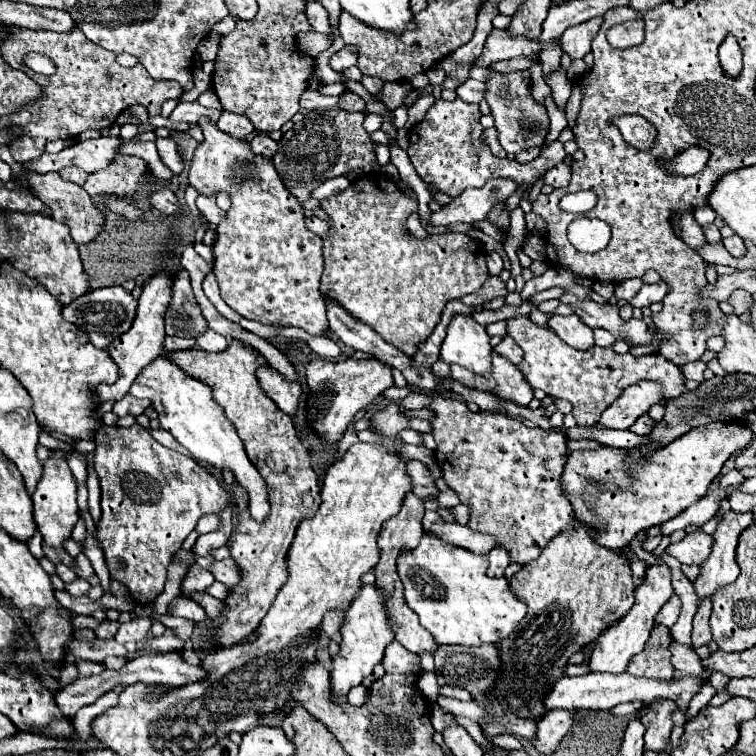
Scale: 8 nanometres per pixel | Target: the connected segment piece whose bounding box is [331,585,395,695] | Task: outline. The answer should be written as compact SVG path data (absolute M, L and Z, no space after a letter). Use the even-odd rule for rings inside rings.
M365 585L361 593L353 599L345 613L345 621L341 627L341 651L333 657L333 669L331 669L331 687L333 695L347 695L347 691L355 685L359 685L367 675L373 673L373 667L383 661L385 647L395 639L395 633L389 625L387 615L387 601L383 595L383 589L377 585Z

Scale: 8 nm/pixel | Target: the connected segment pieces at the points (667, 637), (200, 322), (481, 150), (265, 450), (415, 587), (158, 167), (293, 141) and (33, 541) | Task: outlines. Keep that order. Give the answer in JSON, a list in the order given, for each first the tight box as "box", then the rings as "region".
[{"box":[635,625,675,679],"region":[[[655,625],[645,649],[635,657],[635,673],[637,677],[651,679],[673,679],[675,667],[671,665],[671,645],[673,637],[665,625]]]},{"box":[165,269,207,337],"region":[[[181,269],[173,283],[173,299],[165,313],[165,331],[167,335],[177,337],[195,337],[207,329],[205,319],[201,317],[199,305],[193,297],[189,273]]]},{"box":[409,99,565,197],"region":[[[453,99],[453,101],[435,101],[435,105],[427,111],[423,121],[409,129],[409,159],[417,171],[417,175],[433,183],[437,191],[443,191],[451,197],[457,197],[469,187],[483,187],[487,179],[499,179],[499,177],[509,177],[517,185],[523,183],[535,183],[543,173],[559,165],[565,157],[563,143],[553,141],[551,145],[541,149],[541,155],[529,163],[519,163],[519,161],[503,161],[491,155],[487,145],[481,139],[483,127],[479,125],[479,105],[465,103],[463,99]]]},{"box":[163,339,321,645],"region":[[[231,339],[227,349],[219,351],[219,353],[211,353],[211,351],[203,351],[203,349],[181,349],[181,351],[163,351],[163,355],[171,355],[171,363],[179,365],[179,369],[183,373],[191,375],[193,379],[199,379],[201,383],[207,383],[213,389],[215,401],[223,407],[227,419],[237,429],[237,435],[241,437],[251,463],[259,469],[259,473],[267,481],[267,489],[269,489],[271,515],[267,517],[267,521],[257,523],[251,519],[251,515],[247,511],[247,493],[243,491],[241,485],[235,483],[235,501],[239,505],[239,525],[231,533],[227,545],[231,547],[231,557],[241,567],[241,581],[237,587],[231,589],[231,595],[227,599],[227,609],[217,619],[207,617],[203,623],[199,623],[199,627],[203,627],[209,637],[217,639],[217,643],[233,645],[233,643],[241,641],[243,637],[247,637],[247,633],[259,625],[259,621],[265,617],[267,609],[271,607],[277,591],[287,581],[285,555],[287,555],[287,549],[291,547],[297,525],[303,519],[315,515],[315,511],[319,509],[319,503],[321,503],[319,487],[317,487],[317,473],[311,463],[311,451],[303,445],[291,417],[287,417],[283,411],[279,411],[279,407],[275,407],[275,401],[271,397],[267,397],[267,393],[259,387],[259,379],[255,379],[255,367],[259,367],[259,359],[265,359],[255,347],[251,347],[249,343],[241,343],[239,339]]]},{"box":[397,533,527,647],"region":[[[427,533],[421,537],[421,543],[411,553],[401,553],[397,561],[397,571],[405,585],[407,605],[419,615],[421,625],[433,635],[439,645],[479,647],[483,643],[499,643],[501,639],[507,639],[511,631],[515,631],[515,627],[527,613],[527,605],[515,593],[511,593],[509,581],[505,577],[487,577],[487,559],[483,555],[475,555],[467,549],[443,543]]]},{"box":[121,141,173,179],"region":[[[127,141],[127,143],[121,145],[121,153],[125,153],[125,155],[135,155],[135,157],[145,159],[145,161],[149,163],[153,175],[157,175],[157,177],[161,177],[161,179],[171,179],[171,175],[173,175],[173,173],[163,165],[163,161],[161,161],[161,157],[159,157],[157,147],[155,147],[153,141],[137,141],[137,143]]]},{"box":[273,109,379,201],"region":[[[339,109],[327,111],[309,111],[301,121],[297,121],[289,131],[283,133],[279,141],[279,149],[273,155],[273,165],[289,189],[289,193],[299,201],[307,201],[315,187],[323,181],[345,175],[351,169],[363,169],[365,173],[379,171],[373,153],[373,141],[369,133],[363,129],[365,113],[347,113]]]},{"box":[26,530,44,560],"region":[[[37,530],[33,537],[29,539],[26,543],[28,545],[29,550],[38,560],[44,557],[43,549],[42,549],[42,535]]]}]

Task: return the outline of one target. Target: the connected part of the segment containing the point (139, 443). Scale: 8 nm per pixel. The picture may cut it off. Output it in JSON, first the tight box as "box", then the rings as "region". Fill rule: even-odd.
{"box":[93,413,227,605],"region":[[[145,413],[137,417],[137,423],[127,429],[101,425],[99,433],[95,435],[93,465],[97,471],[99,483],[101,483],[101,511],[103,511],[97,527],[99,527],[99,541],[103,545],[105,561],[107,561],[111,577],[121,581],[129,589],[133,601],[137,601],[141,605],[149,605],[149,603],[153,603],[155,597],[159,597],[163,593],[169,561],[181,549],[189,531],[195,529],[199,517],[203,517],[207,513],[221,513],[227,507],[227,493],[221,487],[221,483],[205,467],[197,465],[191,459],[193,455],[187,449],[183,449],[169,431],[151,429],[150,418]]]}

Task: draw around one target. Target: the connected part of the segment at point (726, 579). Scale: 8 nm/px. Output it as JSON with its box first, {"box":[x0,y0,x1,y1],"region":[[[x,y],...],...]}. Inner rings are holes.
{"box":[693,511,753,601],"region":[[[727,511],[717,525],[717,531],[713,533],[715,545],[707,561],[701,565],[699,577],[693,581],[695,593],[699,601],[711,599],[719,587],[731,585],[739,575],[737,565],[737,539],[743,529],[747,529],[753,523],[751,513],[737,515],[733,511]]]}

